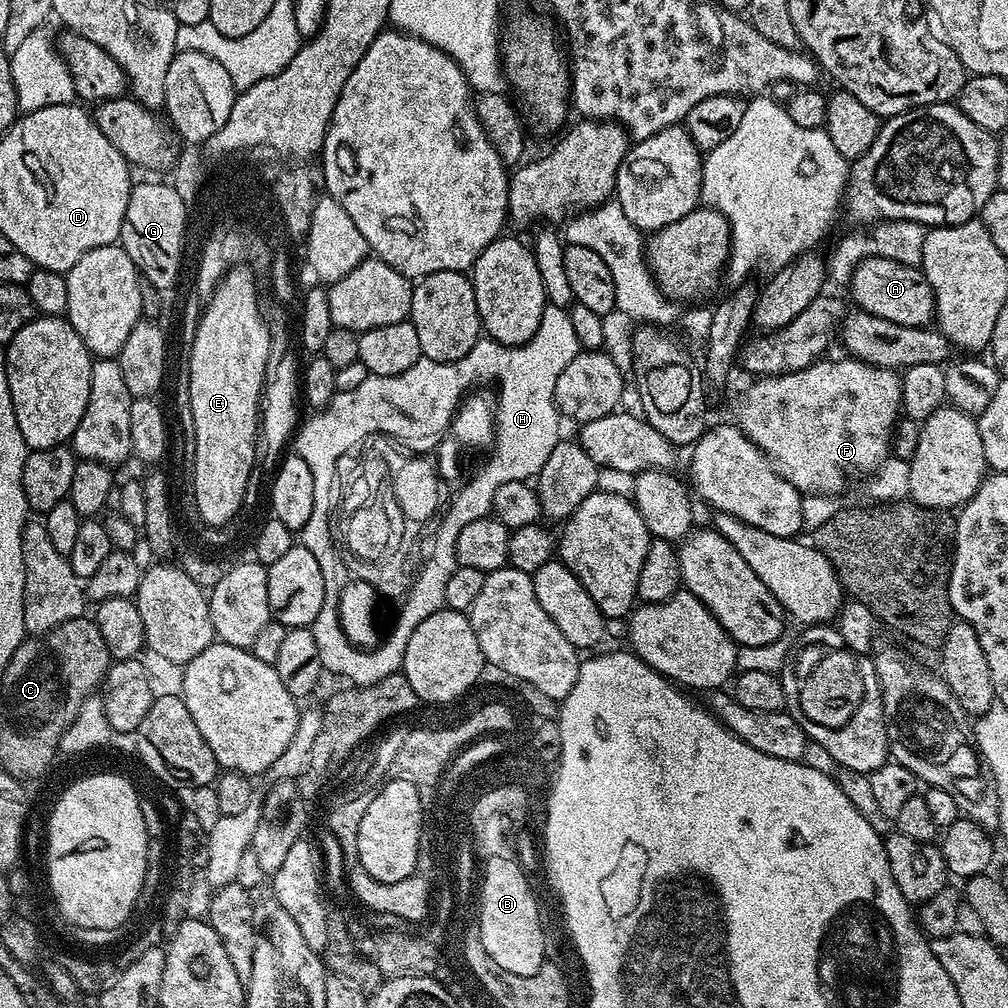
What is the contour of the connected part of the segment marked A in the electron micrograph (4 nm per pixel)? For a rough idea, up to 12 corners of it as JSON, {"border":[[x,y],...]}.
{"border":[[869,256],[852,271],[852,300],[902,326],[936,315],[919,267]]}

